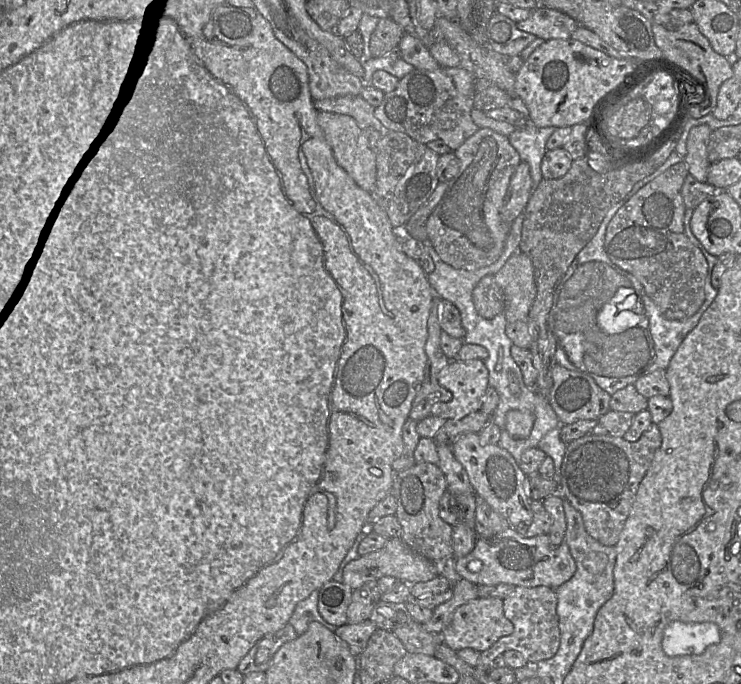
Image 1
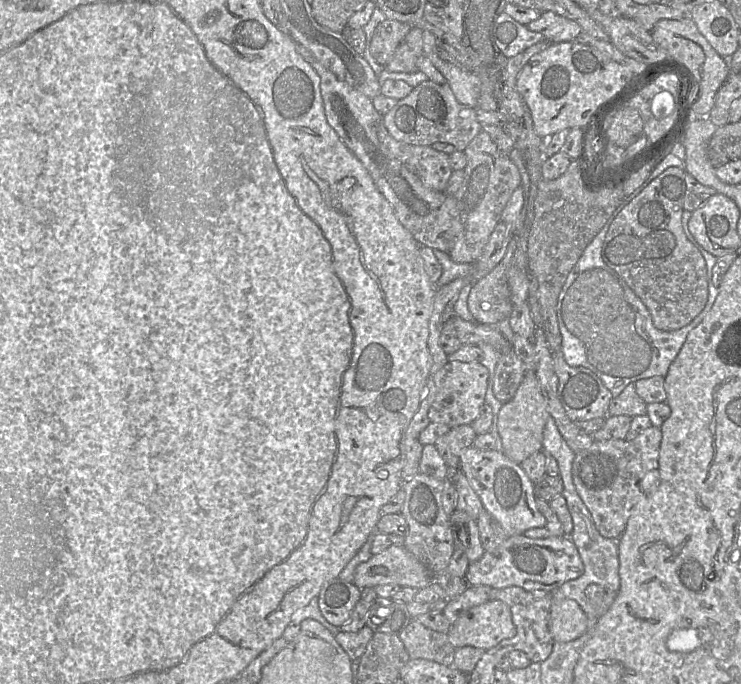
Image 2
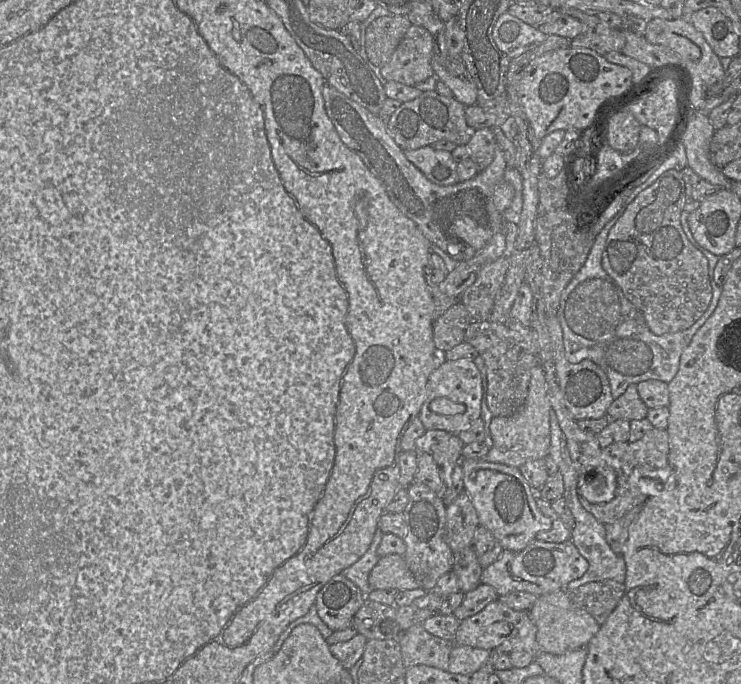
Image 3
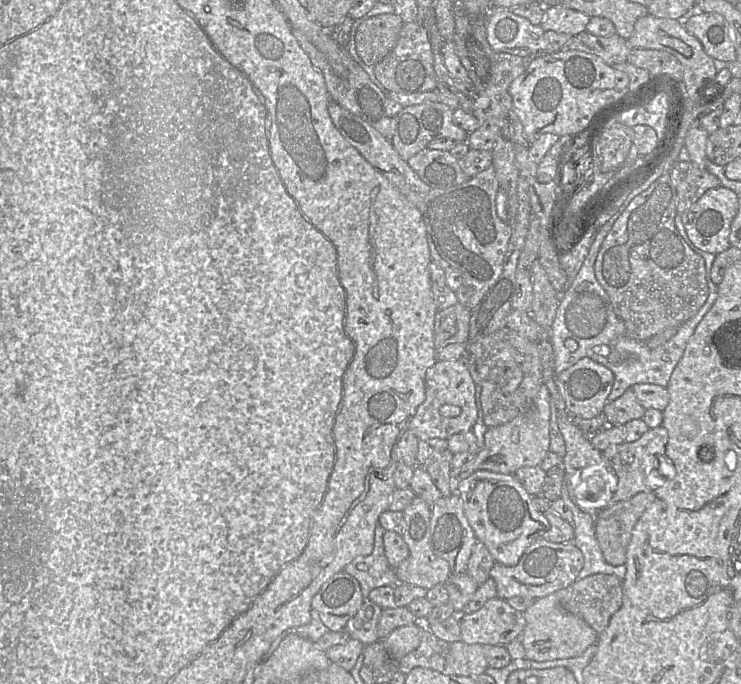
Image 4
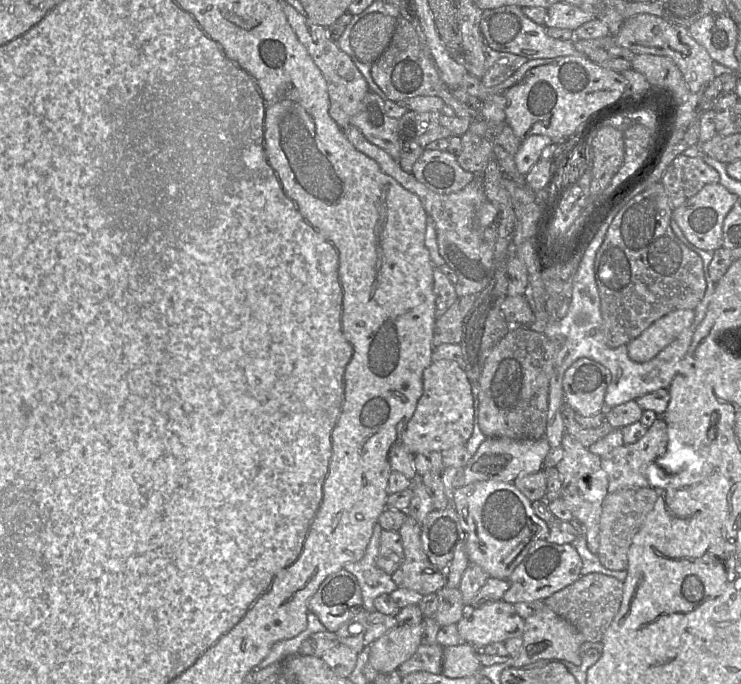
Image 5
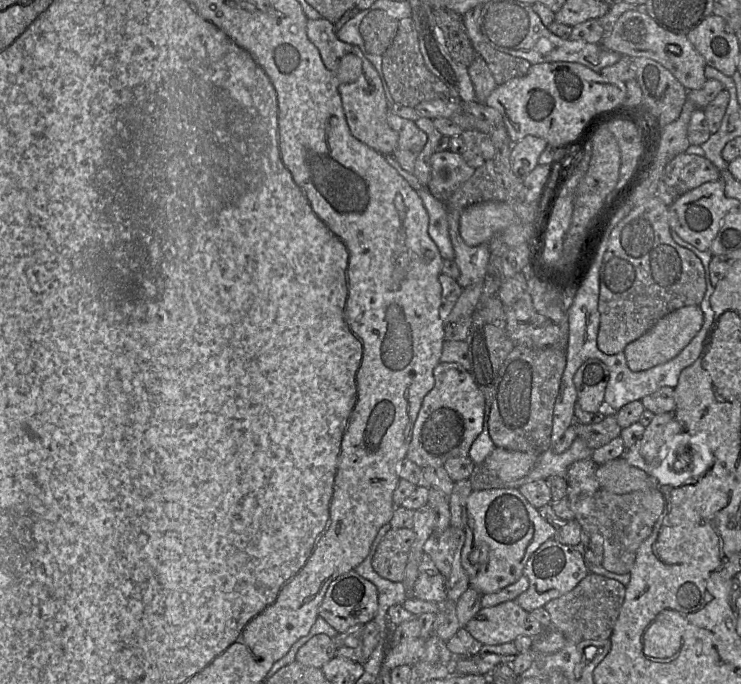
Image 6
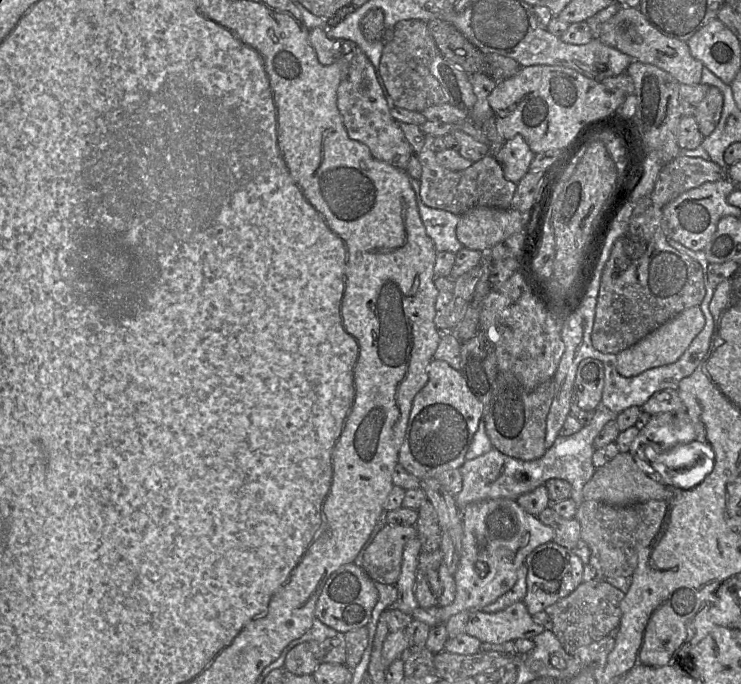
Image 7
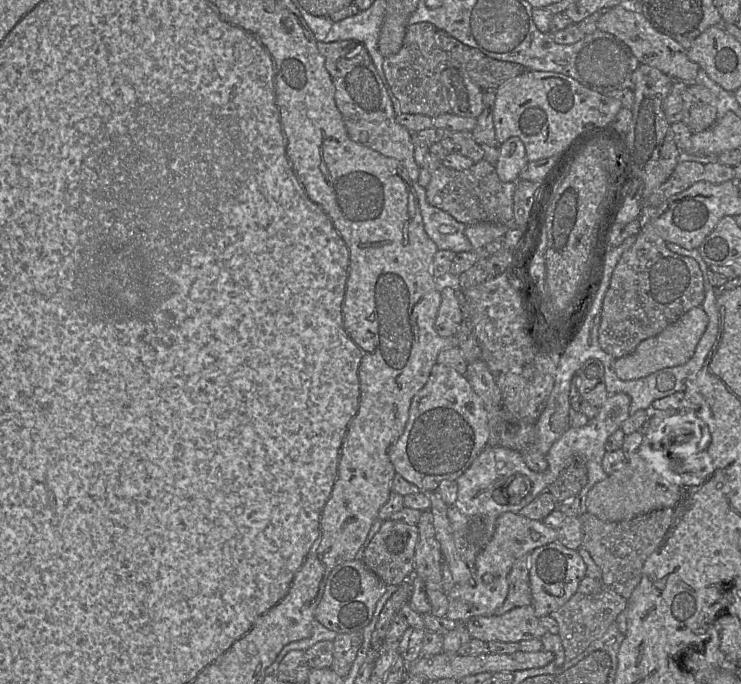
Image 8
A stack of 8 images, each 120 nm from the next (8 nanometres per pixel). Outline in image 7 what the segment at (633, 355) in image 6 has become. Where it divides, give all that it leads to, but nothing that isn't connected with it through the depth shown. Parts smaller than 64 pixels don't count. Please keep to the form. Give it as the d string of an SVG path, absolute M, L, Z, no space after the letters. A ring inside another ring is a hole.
M700 306L685 309L671 318L636 344L617 354L617 370L624 377L634 377L644 371L676 362L687 350L693 339L705 326L705 316Z

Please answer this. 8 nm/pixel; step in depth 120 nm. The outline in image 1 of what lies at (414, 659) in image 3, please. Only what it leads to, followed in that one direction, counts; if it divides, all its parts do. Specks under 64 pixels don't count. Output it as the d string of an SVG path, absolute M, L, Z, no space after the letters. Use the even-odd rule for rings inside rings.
M416 621L392 632L408 653L434 656L437 647L443 642L442 634L426 631L422 624Z

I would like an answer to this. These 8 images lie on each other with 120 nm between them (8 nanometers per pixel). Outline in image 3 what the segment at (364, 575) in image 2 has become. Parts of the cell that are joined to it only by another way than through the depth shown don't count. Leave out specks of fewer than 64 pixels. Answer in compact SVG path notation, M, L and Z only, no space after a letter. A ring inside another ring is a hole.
M389 554L381 557L371 570L368 582L372 590L413 590L419 584L407 566L403 556Z

